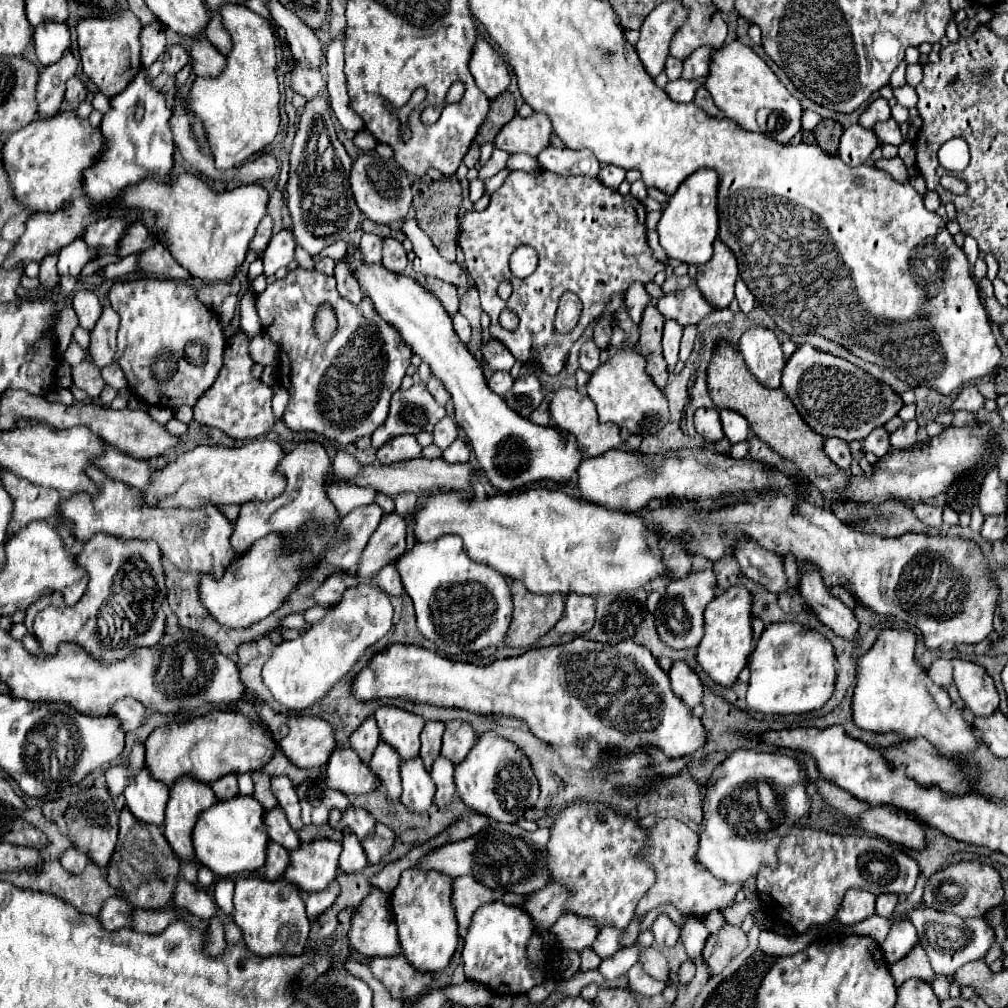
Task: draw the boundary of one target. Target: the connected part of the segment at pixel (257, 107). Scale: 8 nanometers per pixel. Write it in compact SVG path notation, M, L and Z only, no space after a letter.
M225 5L221 17L233 39L227 67L215 79L197 77L193 81L189 107L203 119L215 155L215 167L229 169L241 165L275 139L279 131L279 83L275 75L277 59L271 25L243 5Z

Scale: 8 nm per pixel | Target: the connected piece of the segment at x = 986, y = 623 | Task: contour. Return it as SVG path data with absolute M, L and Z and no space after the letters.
M783 491L779 493L767 493L759 495L757 503L739 503L733 507L723 507L717 511L707 513L691 513L681 507L663 505L655 511L645 511L643 515L649 529L667 533L669 537L681 535L683 531L693 533L693 541L689 543L689 551L703 555L711 561L721 559L735 543L739 535L747 535L755 539L761 547L777 551L779 555L793 553L797 561L813 561L819 567L819 573L827 587L843 585L861 605L867 609L881 613L881 615L893 615L913 627L917 627L923 637L925 645L929 649L939 647L953 647L959 643L979 643L993 631L993 617L999 601L999 585L995 575L989 569L989 563L981 551L981 547L973 539L963 537L949 537L949 535L925 535L925 533L905 533L901 537L879 537L863 533L841 519L831 509L817 507L815 503L807 499L793 499L785 497Z

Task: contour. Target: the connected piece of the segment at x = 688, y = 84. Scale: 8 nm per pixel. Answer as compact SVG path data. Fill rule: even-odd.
M705 77L699 79L699 81L687 81L687 79L677 79L677 81L671 81L667 87L669 87L669 97L677 103L689 103L693 101L695 97L695 91L705 85Z

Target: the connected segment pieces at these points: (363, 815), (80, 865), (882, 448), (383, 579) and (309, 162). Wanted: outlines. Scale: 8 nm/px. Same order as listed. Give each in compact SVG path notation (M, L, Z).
M349 807L345 813L341 813L339 821L335 821L333 815L333 819L329 819L329 825L337 831L349 829L359 837L359 841L365 841L367 837L371 837L371 833L375 833L375 819L371 817L371 813L359 807Z
M75 847L65 849L59 861L61 861L61 865L63 865L67 871L71 871L71 873L81 873L81 871L87 867L87 863L89 863L89 859L83 857L83 853L79 853Z
M885 427L875 429L875 433L871 433L867 439L863 439L863 451L871 451L877 457L883 457L889 449L891 449L889 433L887 433Z
M385 565L377 575L375 575L375 583L387 591L387 595L395 595L399 597L403 593L403 585L401 585L401 579L395 571L395 567L391 565Z
M317 97L305 105L289 151L289 161L291 171L287 183L287 207L293 219L293 235L297 245L301 245L309 255L317 255L337 239L349 239L349 233L361 223L363 213L359 213L349 185L351 157L337 139L329 103L323 97Z

